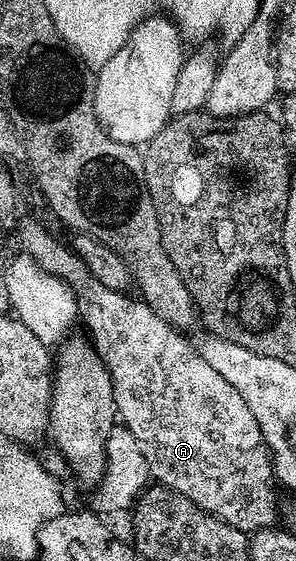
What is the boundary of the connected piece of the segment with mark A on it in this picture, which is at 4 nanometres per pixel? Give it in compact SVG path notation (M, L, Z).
M26 217L19 218L16 228L17 235L19 241L22 242L21 250L29 255L30 258L35 259L40 265L40 269L52 273L57 279L63 279L74 291L74 294L77 295L80 315L83 320L86 318L86 327L90 330L91 335L89 334L89 336L92 338L92 344L98 350L98 354L102 356L108 370L110 370L111 380L114 382L117 418L120 420L121 426L123 423L130 430L131 437L138 442L136 450L144 453L144 461L148 461L151 480L157 481L161 486L168 488L170 491L175 491L184 497L188 497L188 501L192 501L201 511L206 511L209 515L214 515L220 521L224 521L241 531L253 533L273 528L277 524L274 522L277 519L279 522L280 519L280 507L278 511L278 503L274 500L274 486L276 487L274 462L270 460L270 451L262 441L260 425L256 421L256 417L252 417L252 409L248 409L244 397L240 397L240 393L236 393L236 389L232 385L228 385L228 381L224 381L224 377L220 377L220 373L216 373L216 369L212 369L212 365L208 365L208 361L204 361L204 357L200 357L198 348L193 342L188 343L185 340L186 337L181 332L169 327L160 317L156 317L156 313L152 313L150 306L142 302L141 298L134 296L133 299L133 294L113 291L104 285L100 285L100 281L96 281L96 277L92 277L92 273L84 265L82 258L69 246L61 247L36 220L26 219Z

